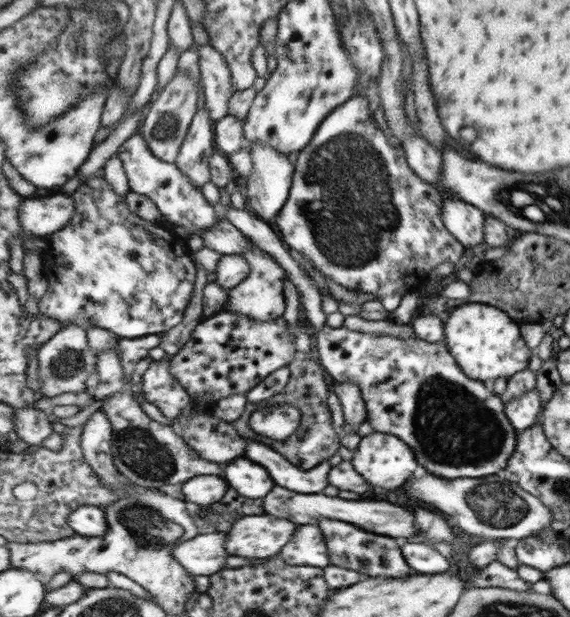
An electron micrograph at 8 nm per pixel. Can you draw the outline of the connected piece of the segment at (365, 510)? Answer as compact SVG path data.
M274 486L270 494L266 494L264 500L265 514L277 518L292 520L296 524L316 524L320 518L332 518L332 520L344 520L350 524L356 524L368 532L386 534L394 538L418 538L418 532L414 528L414 514L408 512L404 506L390 504L390 502L374 502L374 500L344 500L334 498L326 494L298 494L282 486Z

